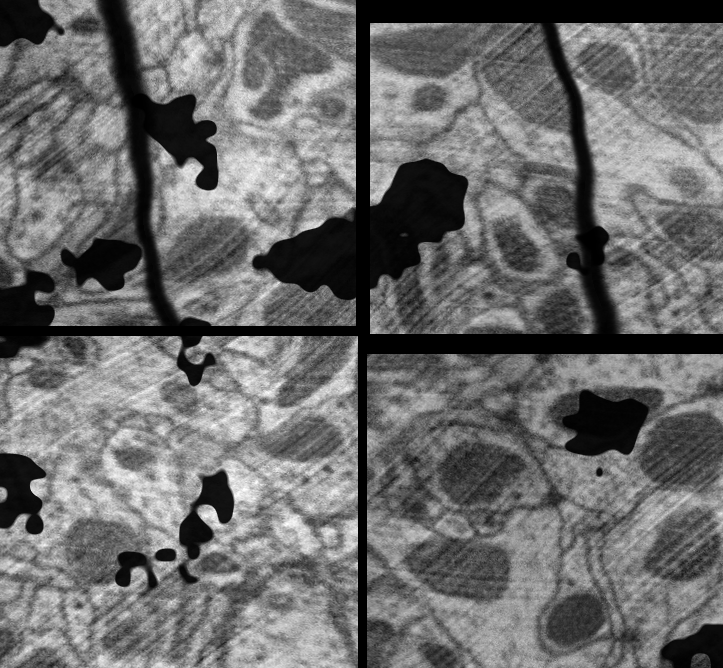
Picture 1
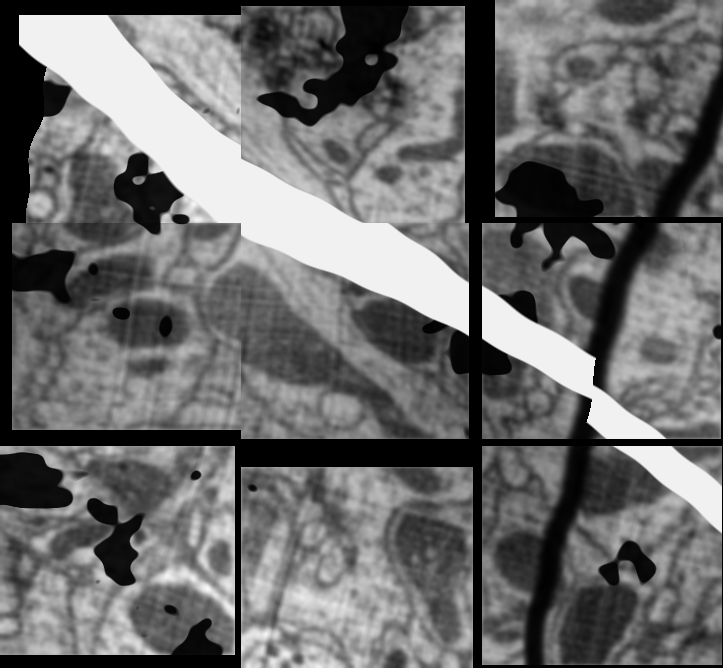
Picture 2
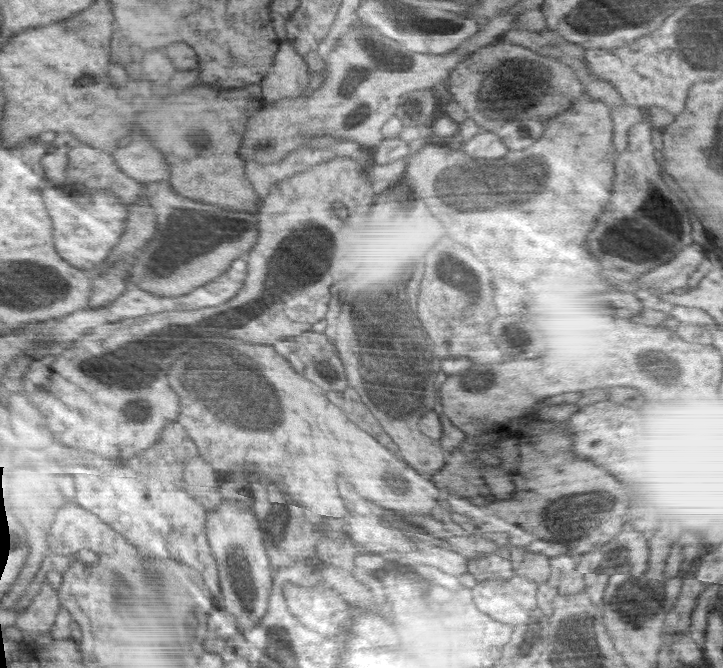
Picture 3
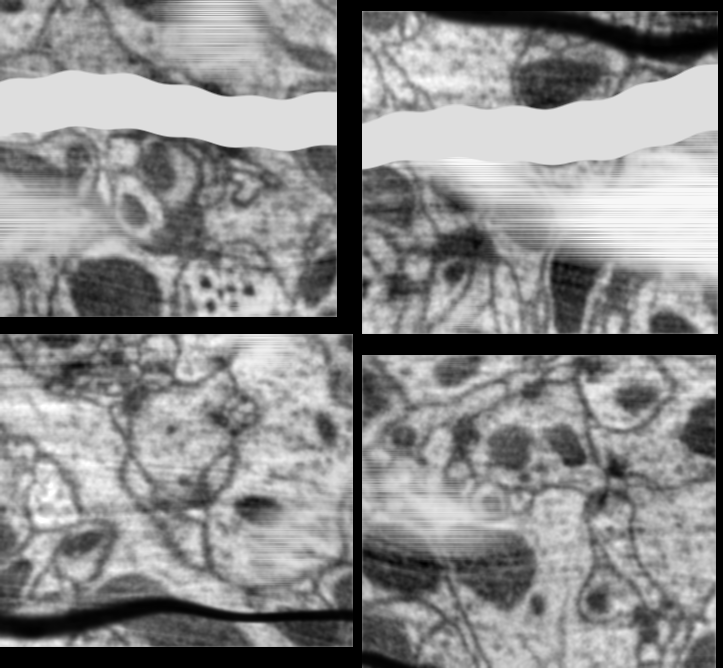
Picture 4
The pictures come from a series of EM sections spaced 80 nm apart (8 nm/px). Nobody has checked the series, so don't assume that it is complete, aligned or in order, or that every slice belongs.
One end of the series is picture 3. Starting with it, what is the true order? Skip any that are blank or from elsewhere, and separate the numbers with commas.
3, 1, 4, 2

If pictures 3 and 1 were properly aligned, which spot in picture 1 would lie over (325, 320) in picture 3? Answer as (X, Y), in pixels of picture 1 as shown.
(233, 320)

